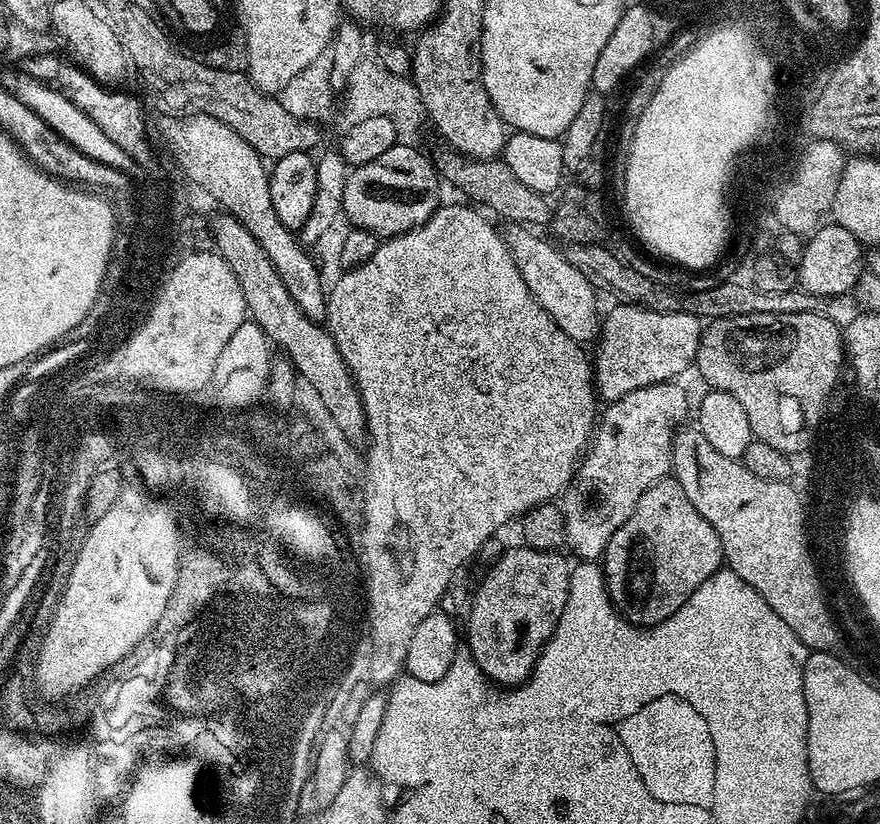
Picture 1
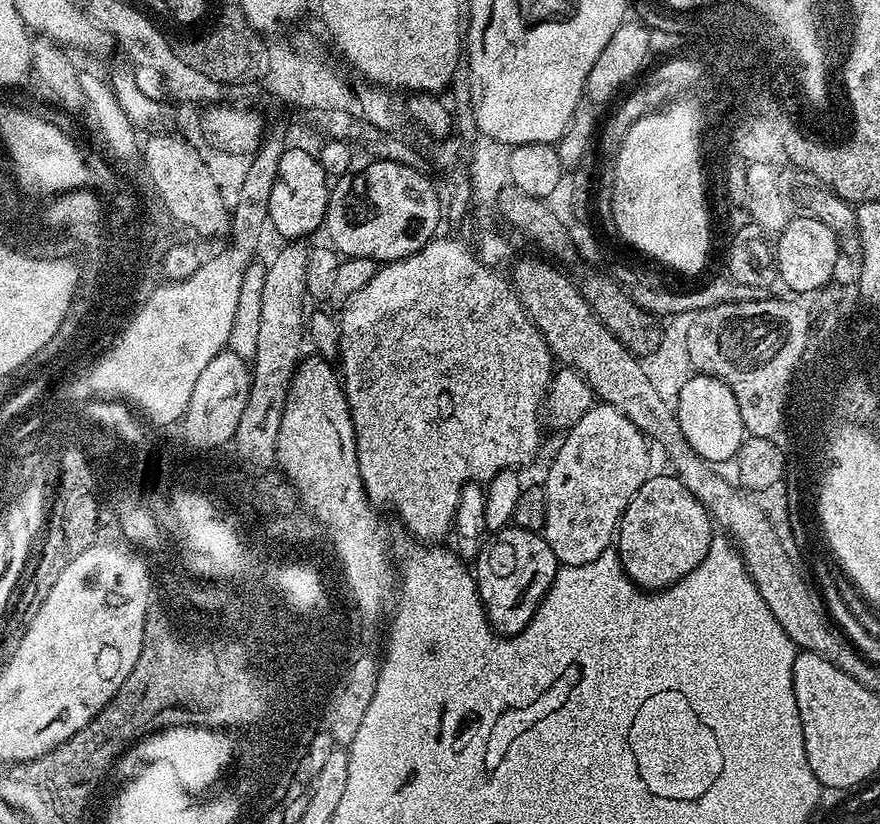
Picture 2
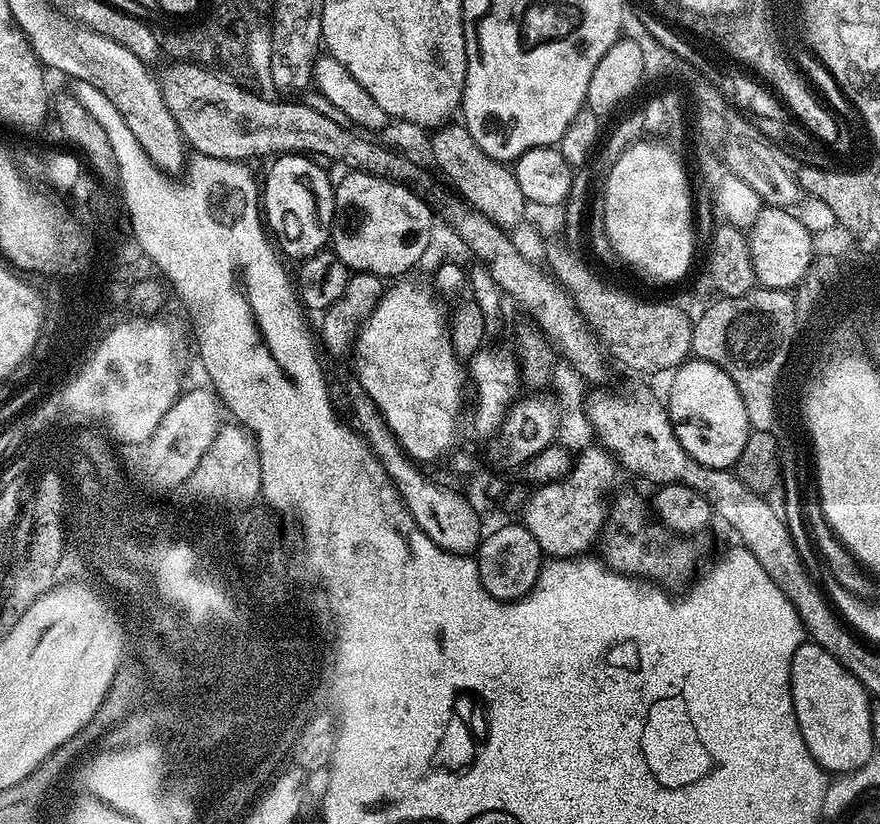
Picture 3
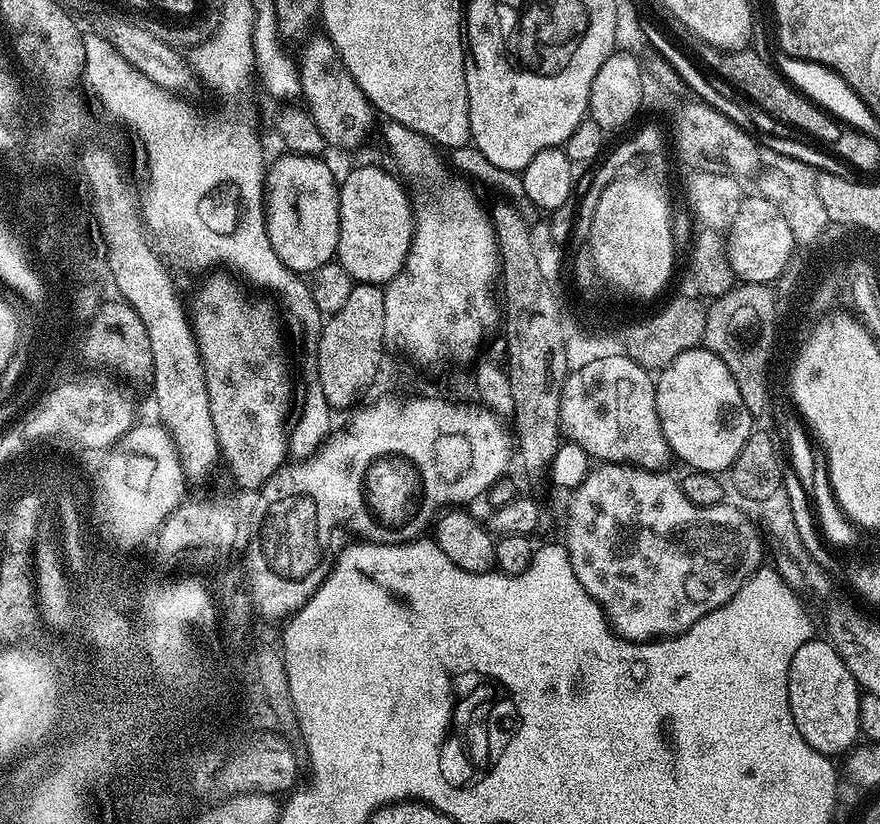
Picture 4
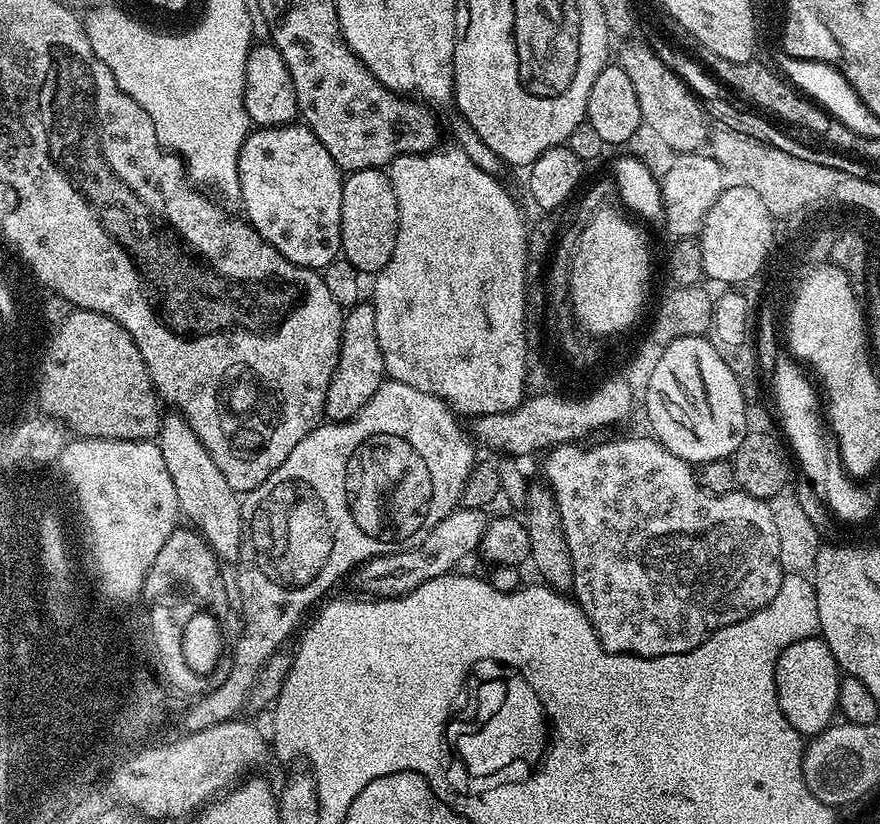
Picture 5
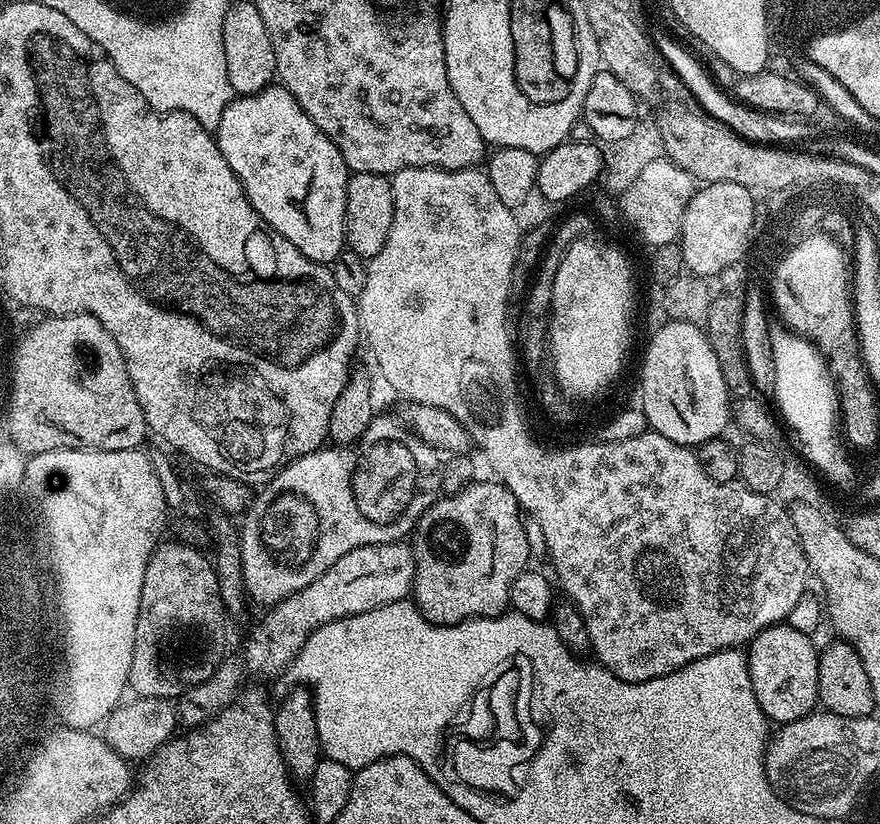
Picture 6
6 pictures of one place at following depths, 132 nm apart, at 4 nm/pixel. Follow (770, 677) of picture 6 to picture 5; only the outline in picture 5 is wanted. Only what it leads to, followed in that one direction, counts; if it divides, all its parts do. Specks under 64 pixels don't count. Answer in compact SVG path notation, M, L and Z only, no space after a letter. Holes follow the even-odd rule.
M809 638L786 646L786 650L782 650L776 659L778 706L782 706L786 722L790 722L790 726L794 726L794 730L798 730L805 738L823 732L837 715L841 679L841 669L823 639Z

